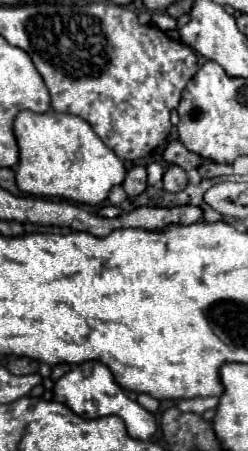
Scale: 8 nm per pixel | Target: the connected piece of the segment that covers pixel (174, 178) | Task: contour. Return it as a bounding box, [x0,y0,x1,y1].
[162,166,188,192]

